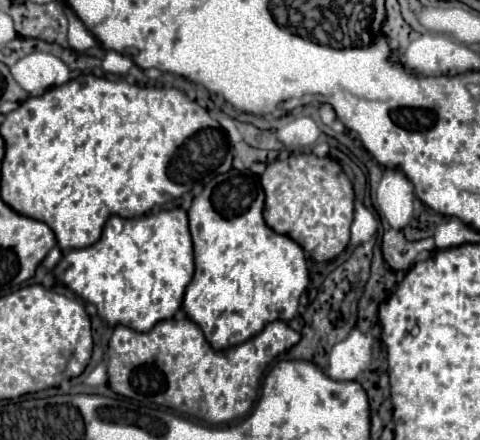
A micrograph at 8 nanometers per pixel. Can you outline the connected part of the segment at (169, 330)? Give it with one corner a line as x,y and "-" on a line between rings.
189,318
157,322
149,332
117,326
107,350
109,386
115,394
167,406
209,424
239,420
255,402
263,370
279,354
293,348
299,338
285,322
275,320
247,342
227,348
227,352
215,352
203,338
201,328

